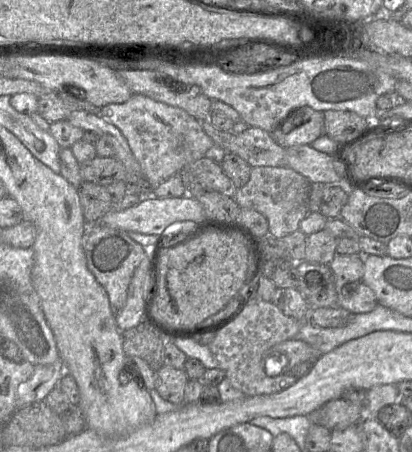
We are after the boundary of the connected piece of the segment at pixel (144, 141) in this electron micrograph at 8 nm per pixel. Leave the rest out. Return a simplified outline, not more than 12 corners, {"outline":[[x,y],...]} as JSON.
{"outline":[[142,94],[98,114],[156,188],[215,144],[185,110]]}

